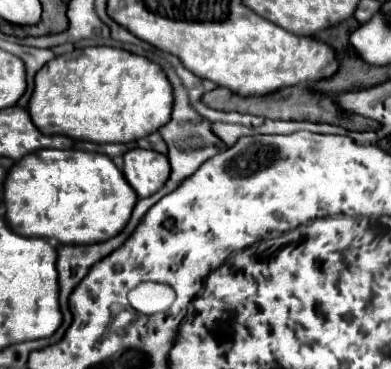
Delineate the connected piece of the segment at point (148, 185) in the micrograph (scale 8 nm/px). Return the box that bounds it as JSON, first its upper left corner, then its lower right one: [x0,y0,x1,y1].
[124,150,170,198]

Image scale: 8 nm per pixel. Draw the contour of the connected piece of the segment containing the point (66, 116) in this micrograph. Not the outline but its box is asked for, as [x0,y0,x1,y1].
[28,46,174,144]

